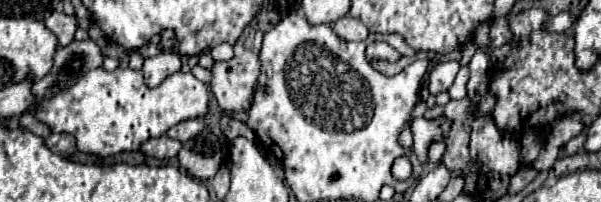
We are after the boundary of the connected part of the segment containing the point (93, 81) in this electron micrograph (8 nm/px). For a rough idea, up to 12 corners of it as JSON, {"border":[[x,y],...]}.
{"border":[[86,72],[36,118],[80,152],[138,150],[206,116],[208,86],[176,72]]}

